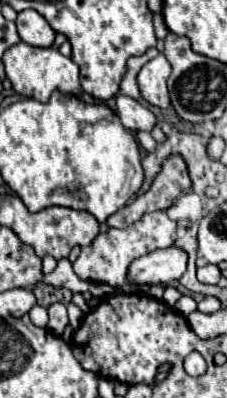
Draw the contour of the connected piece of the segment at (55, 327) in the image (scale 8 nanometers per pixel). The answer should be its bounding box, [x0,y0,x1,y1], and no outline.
[47,303,69,335]

